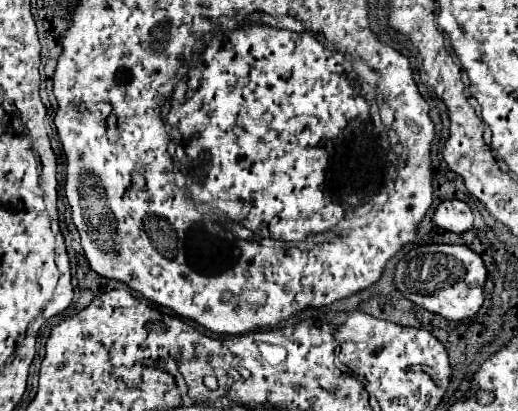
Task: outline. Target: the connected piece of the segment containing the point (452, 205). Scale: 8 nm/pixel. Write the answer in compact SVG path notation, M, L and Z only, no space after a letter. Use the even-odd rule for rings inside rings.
M445 199L439 203L439 207L433 211L431 217L433 225L445 231L453 233L465 233L473 229L473 213L467 207L467 203L459 199Z

